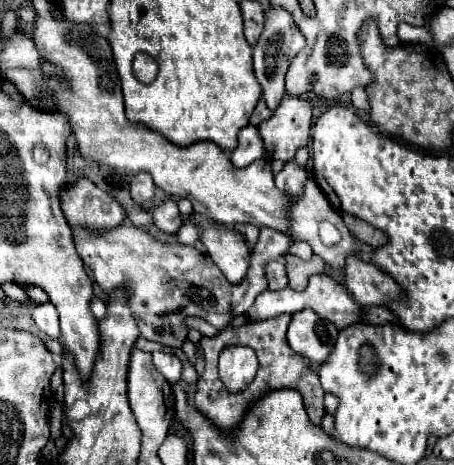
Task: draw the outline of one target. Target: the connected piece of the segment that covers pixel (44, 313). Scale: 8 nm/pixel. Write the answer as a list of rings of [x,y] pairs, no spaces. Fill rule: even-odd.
[[[42,303],[42,305],[36,305],[34,307],[34,313],[32,313],[38,329],[42,333],[46,333],[48,337],[52,339],[58,339],[60,337],[60,325],[58,325],[58,313],[56,313],[56,307],[52,303]]]

